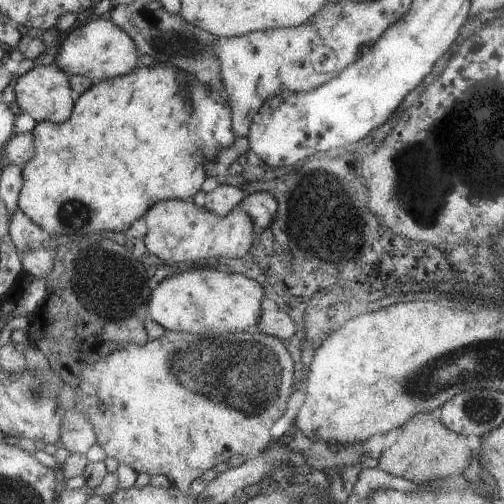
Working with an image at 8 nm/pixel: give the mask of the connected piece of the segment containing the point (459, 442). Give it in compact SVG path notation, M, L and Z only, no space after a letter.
M430 413L415 414L398 430L399 437L384 450L378 468L417 484L431 485L432 481L462 474L471 458L476 456L474 450L480 443L479 437L462 436L448 430L439 418Z

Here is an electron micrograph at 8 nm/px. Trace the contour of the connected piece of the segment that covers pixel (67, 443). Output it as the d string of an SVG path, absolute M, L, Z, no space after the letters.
M66 411L61 420L59 440L62 441L63 448L71 453L86 455L96 443L96 435L91 422L83 414Z

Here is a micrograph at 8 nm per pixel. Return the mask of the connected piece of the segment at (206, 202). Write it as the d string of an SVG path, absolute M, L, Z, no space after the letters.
M218 185L212 192L198 191L192 200L201 207L207 208L217 215L224 216L239 205L246 196L242 189L233 185Z

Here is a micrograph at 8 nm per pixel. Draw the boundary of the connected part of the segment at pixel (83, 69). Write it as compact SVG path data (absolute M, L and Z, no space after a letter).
M100 16L97 20L72 29L64 42L58 45L54 64L58 65L67 76L85 76L93 83L99 83L134 70L139 56L130 36L110 19Z

